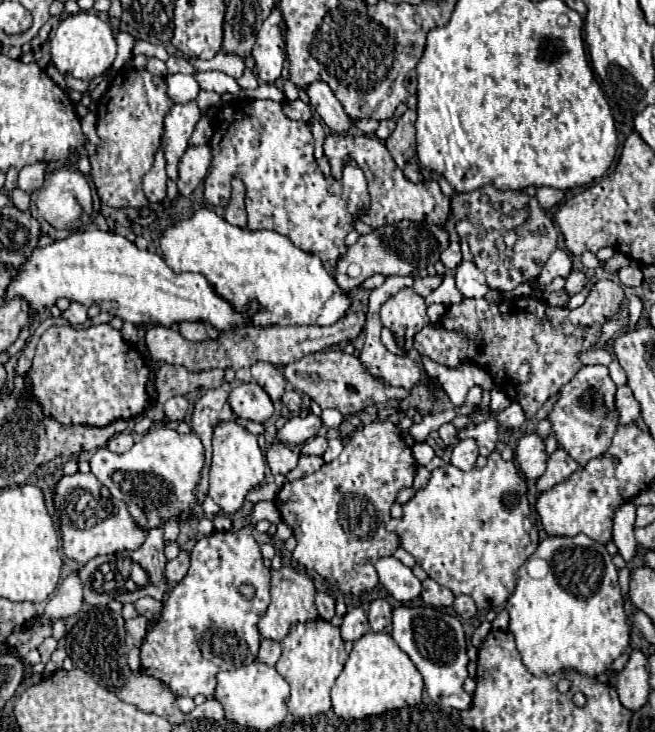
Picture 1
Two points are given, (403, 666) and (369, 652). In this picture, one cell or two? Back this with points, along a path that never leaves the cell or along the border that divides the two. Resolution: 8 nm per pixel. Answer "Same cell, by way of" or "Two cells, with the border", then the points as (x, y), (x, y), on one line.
Same cell, by way of (387, 655)

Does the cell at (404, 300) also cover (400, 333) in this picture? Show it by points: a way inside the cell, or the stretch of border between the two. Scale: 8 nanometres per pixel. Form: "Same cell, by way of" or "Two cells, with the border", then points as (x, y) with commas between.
Same cell, by way of (404, 319), (397, 327)

